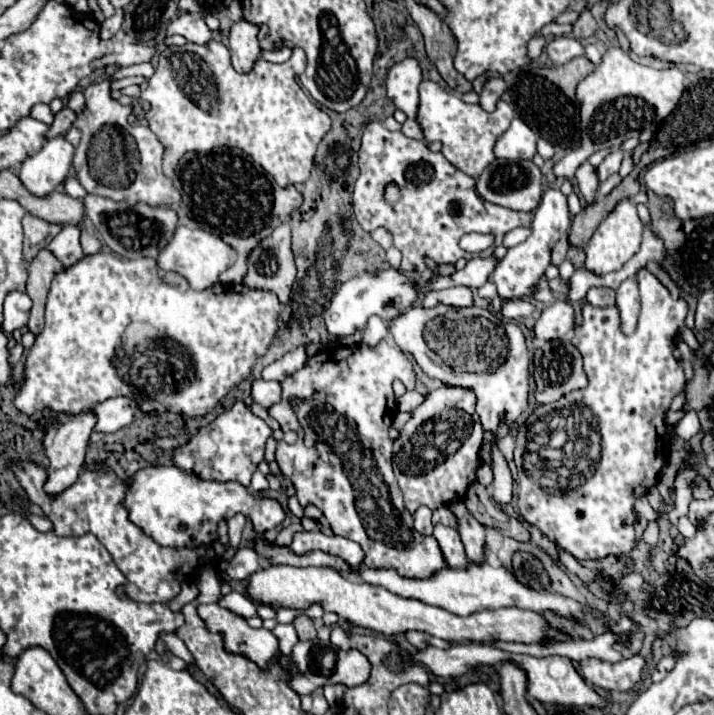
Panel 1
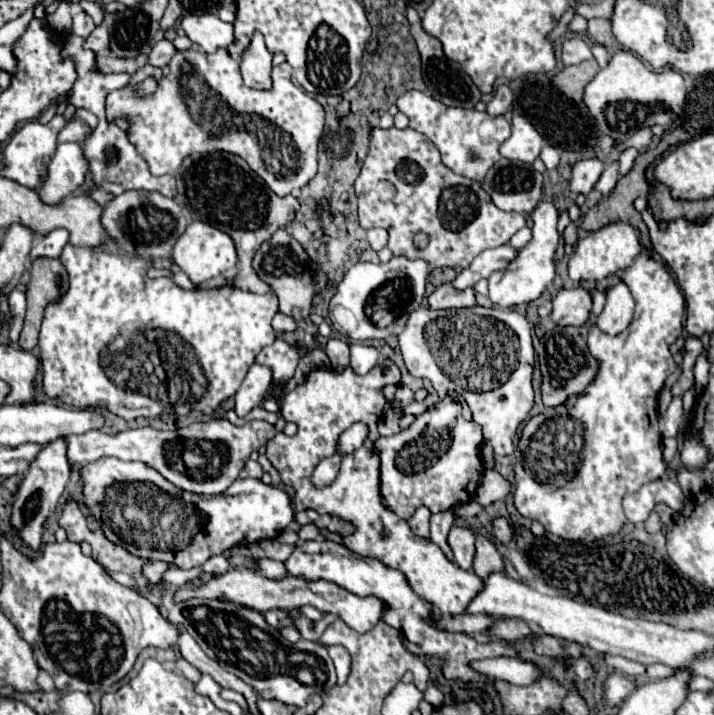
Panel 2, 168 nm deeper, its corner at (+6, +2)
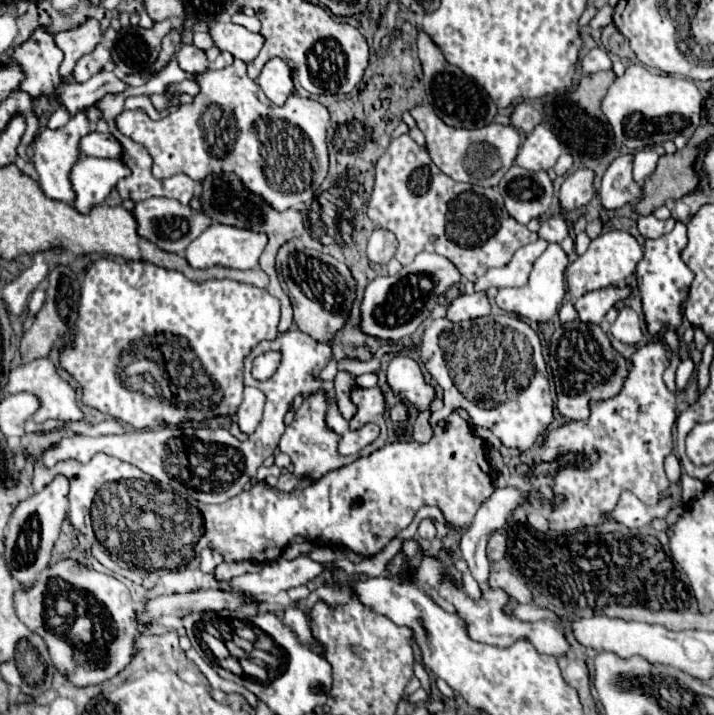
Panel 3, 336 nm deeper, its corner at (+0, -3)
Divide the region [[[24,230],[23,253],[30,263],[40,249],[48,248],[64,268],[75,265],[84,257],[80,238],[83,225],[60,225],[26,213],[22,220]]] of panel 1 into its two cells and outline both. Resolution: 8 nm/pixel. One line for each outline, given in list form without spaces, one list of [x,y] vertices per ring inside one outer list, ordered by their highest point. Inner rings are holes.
[[[26,213],[22,220],[24,230],[23,253],[25,261],[30,263],[40,249],[47,248],[47,244],[64,227],[59,223],[49,223],[45,219]]]
[[[65,225],[61,232],[58,232],[58,235],[47,244],[47,248],[59,259],[64,268],[75,265],[80,258],[84,257],[80,243],[83,228],[83,225]]]

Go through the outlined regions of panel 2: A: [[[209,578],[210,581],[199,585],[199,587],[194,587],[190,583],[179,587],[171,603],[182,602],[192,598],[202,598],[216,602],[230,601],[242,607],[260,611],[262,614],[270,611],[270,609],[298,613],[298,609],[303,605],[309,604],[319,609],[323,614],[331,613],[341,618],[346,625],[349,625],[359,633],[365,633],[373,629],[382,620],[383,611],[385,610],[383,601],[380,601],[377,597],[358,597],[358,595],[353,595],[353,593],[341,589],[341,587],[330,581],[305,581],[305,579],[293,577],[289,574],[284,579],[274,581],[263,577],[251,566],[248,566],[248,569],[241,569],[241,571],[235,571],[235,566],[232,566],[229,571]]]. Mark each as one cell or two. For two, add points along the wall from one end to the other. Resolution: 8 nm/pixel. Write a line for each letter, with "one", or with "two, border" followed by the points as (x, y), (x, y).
A: one

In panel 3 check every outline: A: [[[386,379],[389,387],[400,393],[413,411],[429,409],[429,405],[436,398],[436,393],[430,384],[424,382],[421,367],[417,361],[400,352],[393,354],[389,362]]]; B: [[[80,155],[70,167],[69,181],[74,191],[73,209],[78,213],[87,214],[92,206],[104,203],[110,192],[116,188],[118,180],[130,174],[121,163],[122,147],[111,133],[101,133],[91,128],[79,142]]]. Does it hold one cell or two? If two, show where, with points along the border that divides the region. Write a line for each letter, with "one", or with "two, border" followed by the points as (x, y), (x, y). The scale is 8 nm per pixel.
A: one
B: two, border (80, 155), (100, 157), (119, 159)

